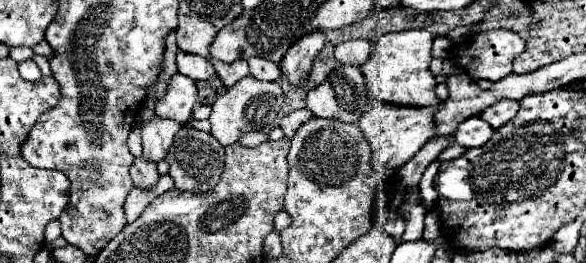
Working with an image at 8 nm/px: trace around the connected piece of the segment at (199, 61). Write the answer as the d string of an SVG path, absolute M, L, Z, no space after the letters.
M177 52L177 70L193 80L207 80L215 74L215 68L207 58L187 52Z

